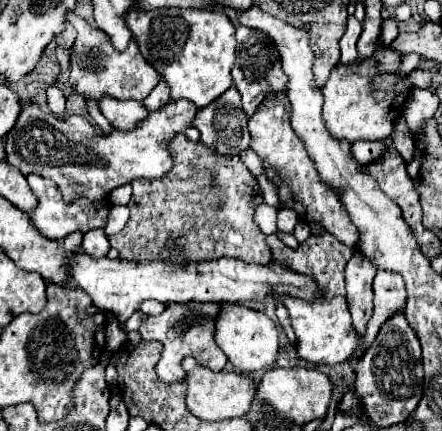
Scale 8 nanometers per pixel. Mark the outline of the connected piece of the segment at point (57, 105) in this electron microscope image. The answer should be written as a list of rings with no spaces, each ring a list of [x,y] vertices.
[[[50,85],[50,87],[46,89],[46,95],[48,95],[48,107],[50,107],[50,111],[52,111],[54,115],[62,115],[62,111],[64,111],[64,101],[66,101],[66,97],[62,95],[62,91],[60,91],[56,85]]]

